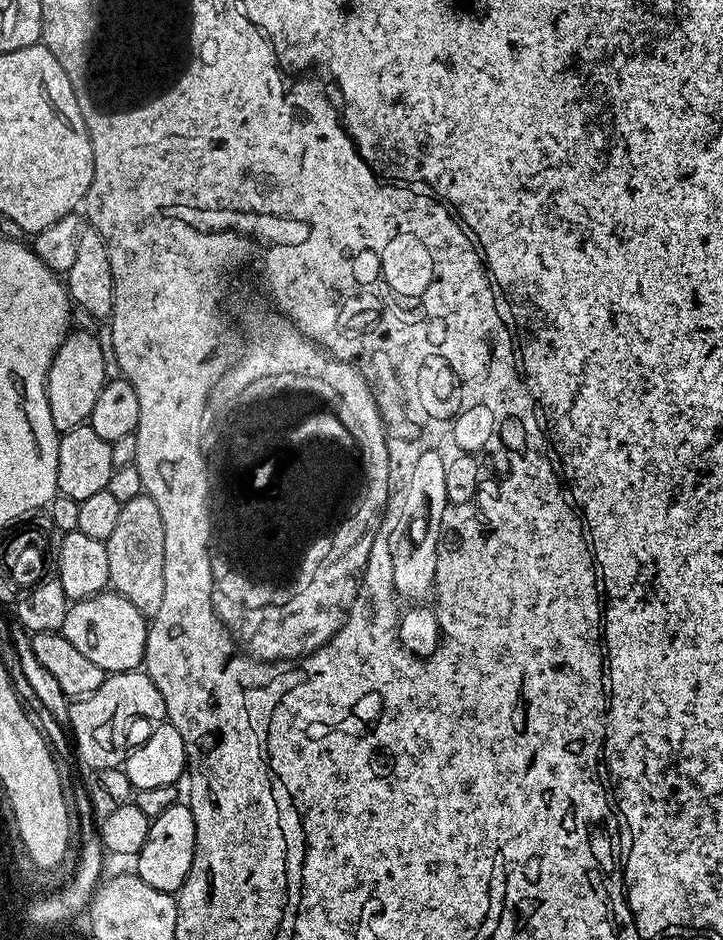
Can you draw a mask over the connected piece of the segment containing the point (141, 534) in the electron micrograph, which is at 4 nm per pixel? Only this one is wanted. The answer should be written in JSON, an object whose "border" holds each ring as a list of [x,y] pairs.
{"border":[[[141,494],[120,505],[118,522],[106,542],[110,558],[108,583],[111,591],[124,596],[145,618],[158,614],[162,593],[166,590],[166,530],[162,530],[162,514],[154,506],[154,498]]]}

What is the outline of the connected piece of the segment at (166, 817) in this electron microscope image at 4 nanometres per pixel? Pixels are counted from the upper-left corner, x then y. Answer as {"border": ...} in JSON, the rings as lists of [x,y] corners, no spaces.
{"border":[[[177,802],[150,820],[146,842],[134,858],[134,872],[142,878],[142,882],[146,882],[146,886],[176,894],[186,882],[186,874],[190,874],[195,857],[196,815],[187,803]]]}

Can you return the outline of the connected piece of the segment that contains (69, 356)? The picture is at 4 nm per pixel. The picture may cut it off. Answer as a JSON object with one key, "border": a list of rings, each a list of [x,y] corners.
{"border":[[[72,330],[61,341],[48,370],[48,405],[57,432],[74,430],[91,417],[94,402],[98,402],[98,394],[102,394],[106,383],[104,352],[106,356],[105,345],[103,348],[99,338],[88,332]]]}

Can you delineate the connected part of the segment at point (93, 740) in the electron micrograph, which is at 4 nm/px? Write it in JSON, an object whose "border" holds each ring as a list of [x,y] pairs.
{"border":[[[143,670],[105,675],[98,690],[94,690],[89,696],[79,697],[73,704],[76,705],[68,712],[68,720],[72,723],[70,736],[79,763],[84,763],[88,770],[120,768],[128,759],[130,751],[129,723],[140,721],[147,726],[155,726],[168,714],[163,694]]]}

